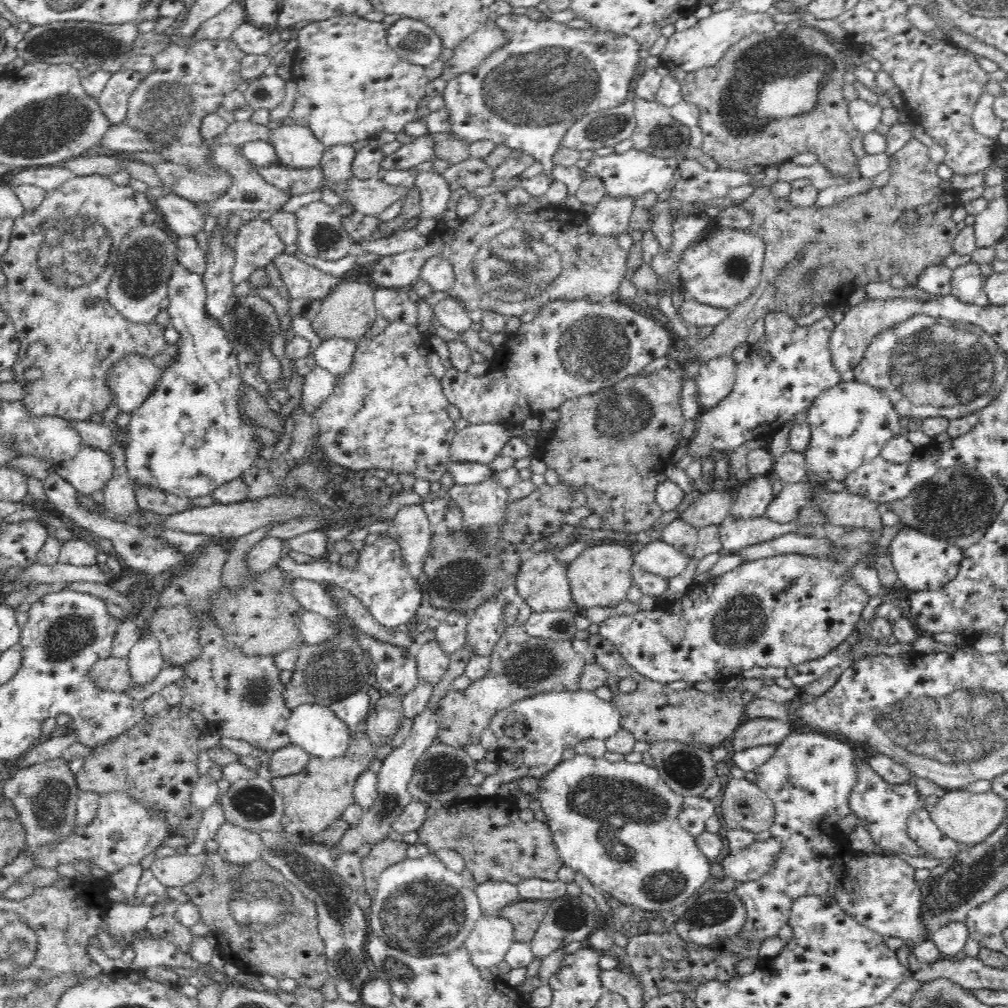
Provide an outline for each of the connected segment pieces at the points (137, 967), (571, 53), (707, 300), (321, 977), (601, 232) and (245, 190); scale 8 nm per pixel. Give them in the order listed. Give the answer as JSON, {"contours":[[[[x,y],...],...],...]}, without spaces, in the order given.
{"contours":[[[[150,935],[148,938],[134,940],[130,946],[135,951],[135,958],[129,964],[129,970],[144,972],[152,966],[166,966],[166,968],[182,967],[198,970],[199,964],[191,957],[190,951],[181,952],[175,944],[170,944],[163,938]]],[[[512,12],[499,16],[494,22],[506,31],[508,44],[478,68],[446,81],[443,97],[452,119],[450,133],[470,142],[488,139],[496,145],[506,145],[513,151],[530,155],[534,161],[542,163],[541,172],[554,181],[553,156],[567,130],[592,112],[611,109],[628,100],[643,61],[638,56],[638,43],[629,36],[596,31],[592,27],[576,29],[551,18],[534,18],[532,14]]],[[[712,226],[684,252],[678,268],[686,289],[696,302],[715,308],[731,309],[734,305],[742,304],[744,300],[750,298],[754,288],[758,287],[762,272],[762,260],[765,259],[765,250],[766,244],[760,237],[754,237],[750,230],[730,231],[729,229],[718,229]]],[[[264,860],[236,864],[228,862],[227,868],[234,871],[234,876],[226,876],[226,880],[218,880],[213,868],[205,868],[194,881],[182,887],[188,902],[200,909],[201,921],[214,932],[216,950],[226,961],[234,963],[239,970],[250,975],[268,974],[281,978],[290,977],[297,980],[298,985],[320,988],[324,982],[330,981],[327,971],[327,956],[325,942],[318,932],[318,913],[314,900],[304,896],[304,893],[288,882],[282,872],[269,866]]],[[[604,196],[604,199],[595,205],[593,212],[587,215],[587,226],[590,228],[590,235],[604,239],[617,239],[629,228],[633,206],[634,199],[614,199]]],[[[218,143],[212,146],[211,153],[215,162],[215,166],[225,170],[230,177],[231,183],[229,189],[216,201],[210,203],[210,216],[216,218],[222,213],[231,212],[236,208],[244,208],[244,210],[276,210],[284,206],[285,202],[290,198],[290,194],[284,194],[277,186],[266,182],[257,171],[257,167],[253,167],[248,163],[248,159],[244,156],[240,145],[230,143]]]]}

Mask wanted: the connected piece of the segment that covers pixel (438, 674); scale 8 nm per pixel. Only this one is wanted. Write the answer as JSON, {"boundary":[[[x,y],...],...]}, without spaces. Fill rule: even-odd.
{"boundary":[[[434,638],[424,645],[417,646],[416,660],[419,682],[430,681],[435,686],[446,673],[449,654],[440,648],[440,643]]]}

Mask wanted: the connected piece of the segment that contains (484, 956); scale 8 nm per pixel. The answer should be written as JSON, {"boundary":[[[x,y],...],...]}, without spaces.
{"boundary":[[[479,915],[463,944],[478,967],[497,966],[514,942],[512,921],[500,916]]]}

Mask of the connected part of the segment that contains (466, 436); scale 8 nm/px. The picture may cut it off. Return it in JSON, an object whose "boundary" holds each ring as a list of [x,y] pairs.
{"boundary":[[[498,423],[468,424],[456,430],[449,448],[449,458],[454,462],[479,462],[489,464],[500,455],[510,432]]]}

